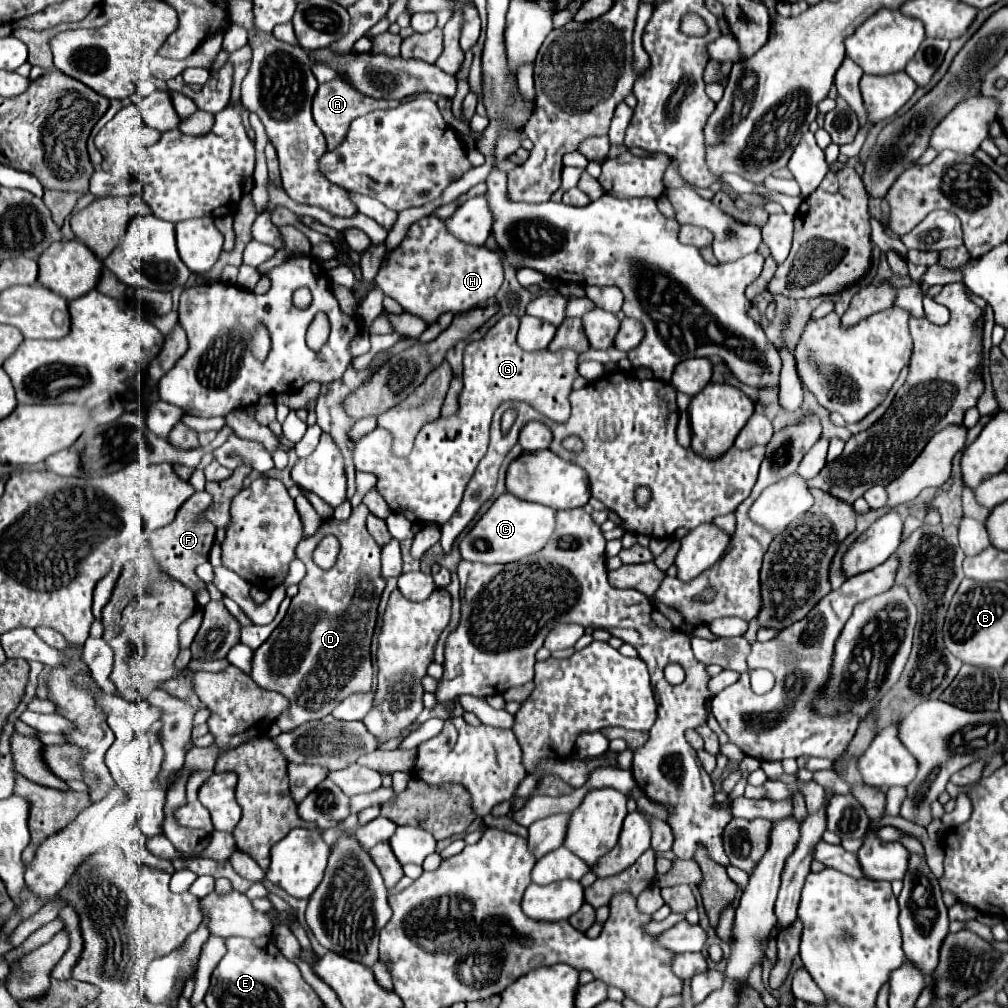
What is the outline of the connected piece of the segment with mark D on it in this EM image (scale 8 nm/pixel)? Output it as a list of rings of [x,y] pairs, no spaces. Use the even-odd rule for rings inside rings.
[[[361,503],[361,505],[353,507],[351,517],[347,521],[337,521],[331,517],[321,523],[321,527],[315,531],[315,535],[303,539],[297,545],[297,557],[305,563],[307,575],[299,583],[299,593],[291,599],[285,619],[271,633],[271,637],[255,651],[251,679],[263,689],[281,693],[289,701],[289,707],[275,719],[275,723],[279,725],[279,729],[283,733],[291,731],[311,719],[323,719],[345,697],[355,695],[355,693],[367,693],[367,689],[371,689],[373,667],[371,667],[369,647],[371,647],[371,637],[373,637],[373,629],[375,629],[379,597],[385,589],[385,579],[381,575],[381,547],[375,543],[375,539],[369,535],[367,527],[365,527],[367,515],[369,515],[369,509]],[[325,535],[335,535],[341,543],[337,563],[329,571],[319,569],[311,559],[313,549]]]

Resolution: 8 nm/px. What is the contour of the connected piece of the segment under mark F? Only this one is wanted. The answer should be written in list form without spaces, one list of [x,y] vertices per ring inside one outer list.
[[[197,491],[195,495],[191,495],[179,509],[175,521],[171,521],[171,525],[159,527],[151,533],[151,557],[153,561],[173,579],[189,585],[193,591],[205,587],[205,583],[195,575],[195,567],[205,563],[209,557],[209,549],[213,545],[215,539],[215,525],[211,525],[211,521],[203,519],[201,513],[207,511],[207,507],[211,505],[211,495],[207,491]]]

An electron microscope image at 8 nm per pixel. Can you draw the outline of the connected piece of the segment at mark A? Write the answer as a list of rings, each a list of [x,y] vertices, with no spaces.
[[[335,77],[333,81],[329,83],[323,83],[319,85],[315,97],[313,97],[313,119],[317,123],[317,127],[323,131],[325,139],[327,139],[327,149],[335,149],[343,143],[345,135],[347,135],[347,129],[351,125],[353,119],[361,117],[361,115],[367,115],[375,109],[389,109],[389,107],[397,107],[399,103],[397,101],[383,101],[383,99],[371,99],[371,97],[365,97],[361,93],[357,93],[349,83],[345,83],[341,77]]]

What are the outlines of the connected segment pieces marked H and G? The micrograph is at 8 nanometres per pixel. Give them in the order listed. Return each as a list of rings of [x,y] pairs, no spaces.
[[[427,217],[413,223],[401,245],[387,253],[387,259],[374,279],[375,287],[395,299],[405,313],[423,319],[427,325],[435,323],[443,313],[457,315],[483,305],[499,291],[501,283],[503,261],[499,253],[485,245],[463,245],[463,241],[447,233],[447,227],[439,217]]]
[[[505,315],[495,327],[491,327],[485,337],[479,341],[471,341],[465,351],[463,351],[463,391],[459,393],[459,409],[457,413],[437,419],[433,423],[427,423],[417,439],[415,447],[409,457],[395,457],[391,453],[393,441],[391,433],[385,429],[375,427],[371,433],[355,441],[355,467],[357,471],[367,471],[377,477],[377,491],[383,495],[387,505],[391,507],[393,513],[405,515],[409,521],[425,521],[425,523],[437,523],[443,525],[451,519],[455,509],[461,503],[463,491],[467,481],[473,477],[473,471],[477,469],[479,461],[485,457],[487,447],[489,447],[489,425],[495,409],[503,401],[527,401],[535,411],[545,413],[545,417],[563,423],[567,421],[570,412],[569,395],[572,391],[573,381],[577,379],[577,357],[573,349],[561,349],[561,351],[549,351],[541,349],[539,353],[527,353],[519,349],[517,345],[517,329],[519,329],[519,319],[515,315]]]

